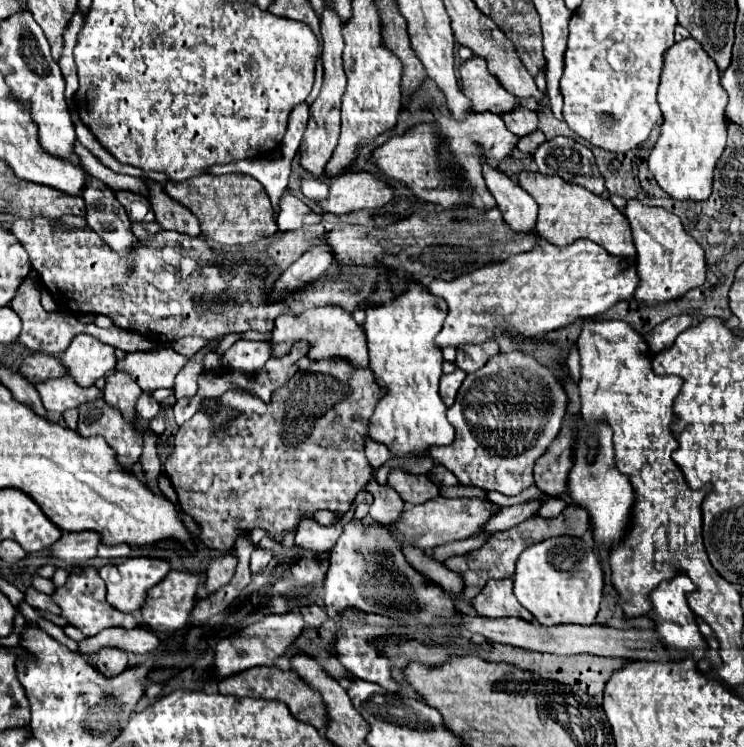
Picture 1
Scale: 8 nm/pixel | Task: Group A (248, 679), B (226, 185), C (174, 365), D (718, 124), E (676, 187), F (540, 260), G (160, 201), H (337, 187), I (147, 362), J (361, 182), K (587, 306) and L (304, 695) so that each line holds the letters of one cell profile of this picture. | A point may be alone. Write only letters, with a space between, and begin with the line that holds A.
A L
B
C I
D E
F K
G
H J

